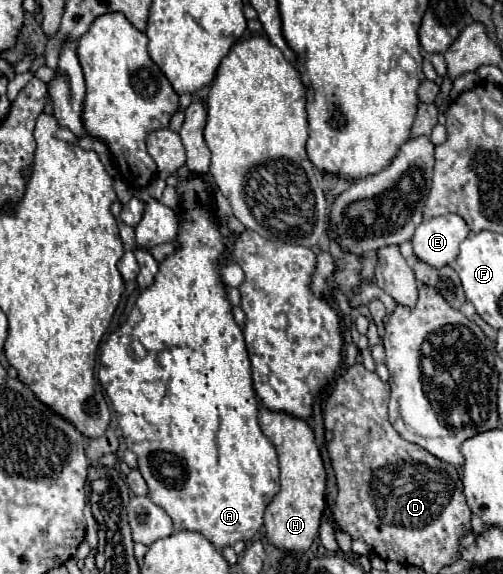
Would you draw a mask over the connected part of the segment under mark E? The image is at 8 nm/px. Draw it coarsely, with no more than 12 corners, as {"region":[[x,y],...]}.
{"region":[[457,214],[425,218],[413,252],[433,268],[455,262],[469,228]]}

